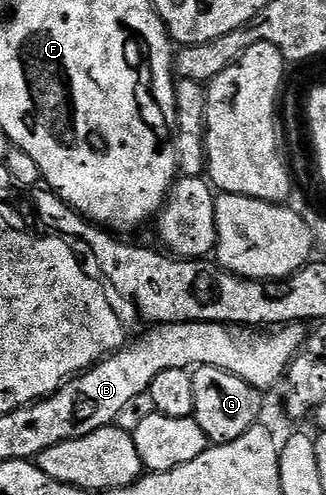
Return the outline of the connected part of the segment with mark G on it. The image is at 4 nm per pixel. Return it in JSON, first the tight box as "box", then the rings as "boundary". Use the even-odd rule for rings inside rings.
{"box":[193,365,263,444],"boundary":[[[200,365],[193,370],[196,387],[196,407],[193,418],[200,423],[207,442],[222,444],[240,439],[253,425],[259,424],[263,394],[244,379],[224,371],[220,367]]]}

